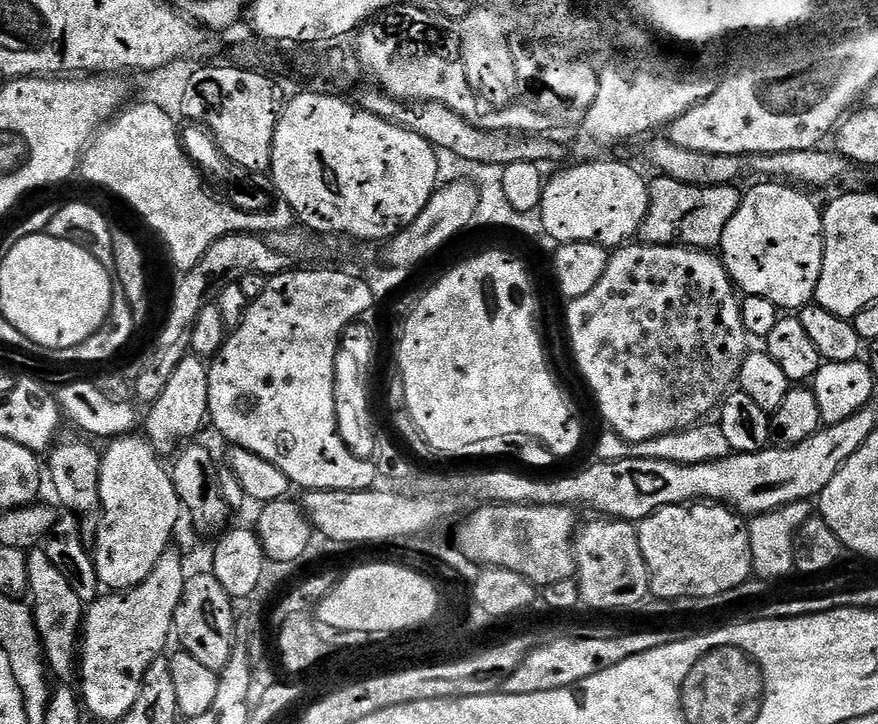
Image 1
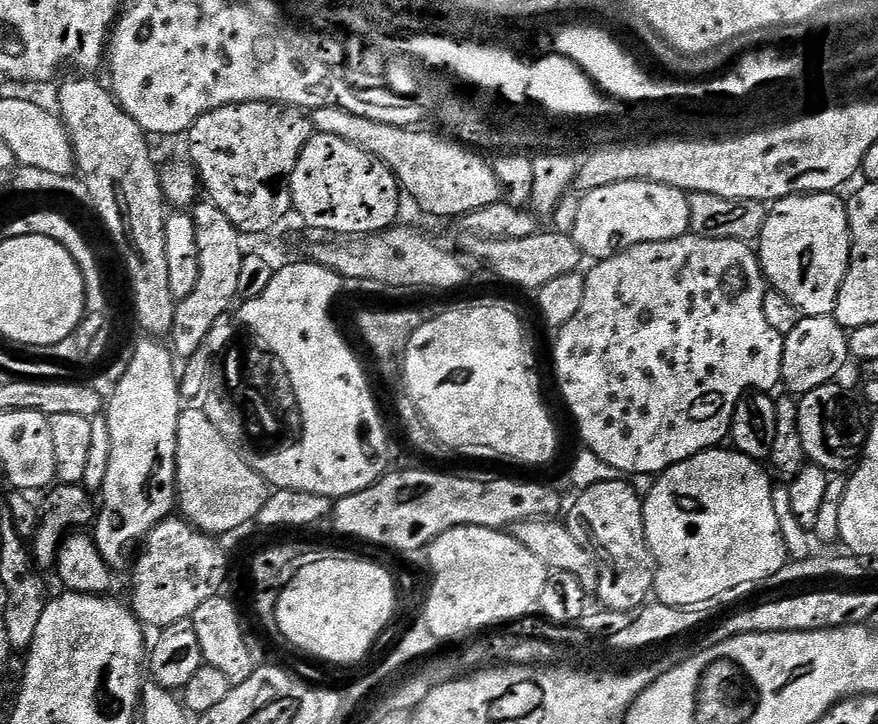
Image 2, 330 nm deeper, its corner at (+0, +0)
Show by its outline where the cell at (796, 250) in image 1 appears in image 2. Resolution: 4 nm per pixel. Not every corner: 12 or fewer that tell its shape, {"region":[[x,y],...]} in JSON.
{"region":[[836,192],[777,200],[765,281],[805,316],[835,313],[852,257]]}

